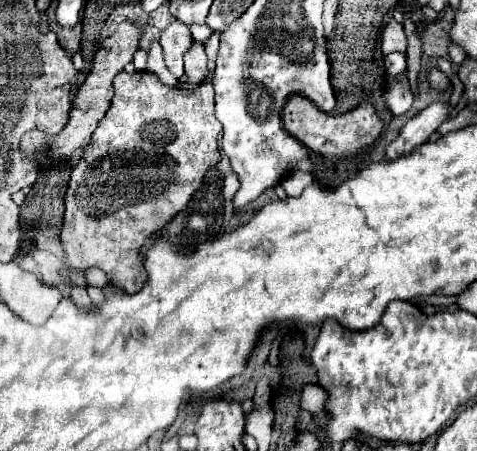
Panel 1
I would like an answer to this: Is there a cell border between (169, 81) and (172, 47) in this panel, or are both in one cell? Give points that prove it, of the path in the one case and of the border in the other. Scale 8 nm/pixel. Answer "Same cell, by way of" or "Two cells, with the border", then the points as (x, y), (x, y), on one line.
Two cells, with the border (159, 42), (162, 47), (162, 54), (167, 69), (178, 80), (180, 80)

